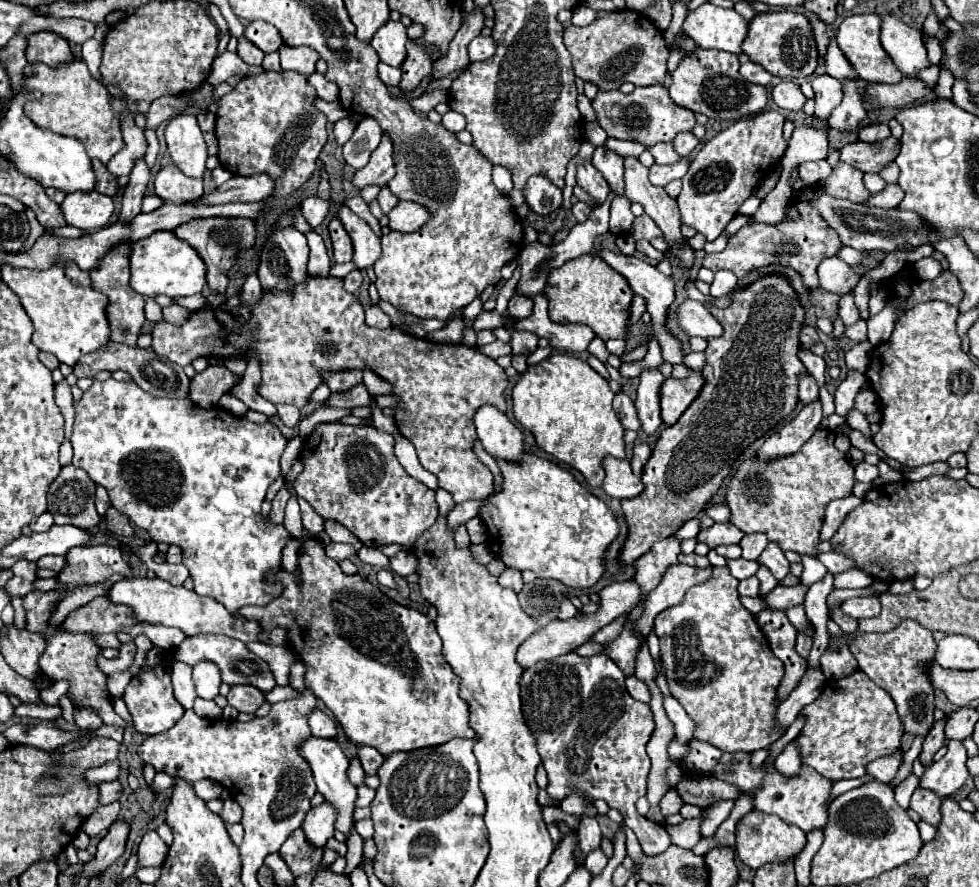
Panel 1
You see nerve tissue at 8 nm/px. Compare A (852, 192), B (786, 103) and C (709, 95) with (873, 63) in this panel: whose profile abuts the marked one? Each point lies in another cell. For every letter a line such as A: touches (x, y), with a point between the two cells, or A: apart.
A: apart
B: apart
C: apart

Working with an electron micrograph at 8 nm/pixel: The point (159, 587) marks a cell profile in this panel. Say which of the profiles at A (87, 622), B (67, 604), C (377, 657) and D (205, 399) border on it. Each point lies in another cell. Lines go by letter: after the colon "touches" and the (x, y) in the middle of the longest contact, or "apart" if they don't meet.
A: touches (122, 605)
B: touches (114, 583)
C: touches (255, 620)
D: apart

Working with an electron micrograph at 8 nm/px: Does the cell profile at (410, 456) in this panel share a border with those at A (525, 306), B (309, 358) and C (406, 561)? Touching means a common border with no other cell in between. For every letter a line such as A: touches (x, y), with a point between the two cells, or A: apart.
A: apart
B: touches (418, 457)
C: apart

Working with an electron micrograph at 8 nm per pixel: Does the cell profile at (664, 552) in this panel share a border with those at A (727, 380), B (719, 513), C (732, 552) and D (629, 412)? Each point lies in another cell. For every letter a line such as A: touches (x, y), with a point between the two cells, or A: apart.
A: touches (652, 545)
B: apart
C: apart
D: apart

